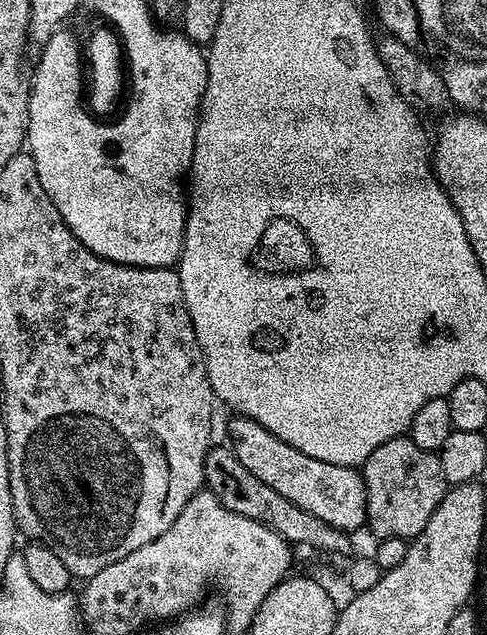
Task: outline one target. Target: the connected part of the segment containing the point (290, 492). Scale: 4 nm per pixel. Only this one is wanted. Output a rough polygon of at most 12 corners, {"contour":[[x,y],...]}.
{"contour":[[234,415],[228,443],[287,502],[356,534],[365,477]]}

